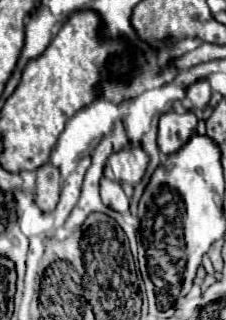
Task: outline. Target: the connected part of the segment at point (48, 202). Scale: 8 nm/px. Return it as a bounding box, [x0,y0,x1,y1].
[35,164,61,214]

